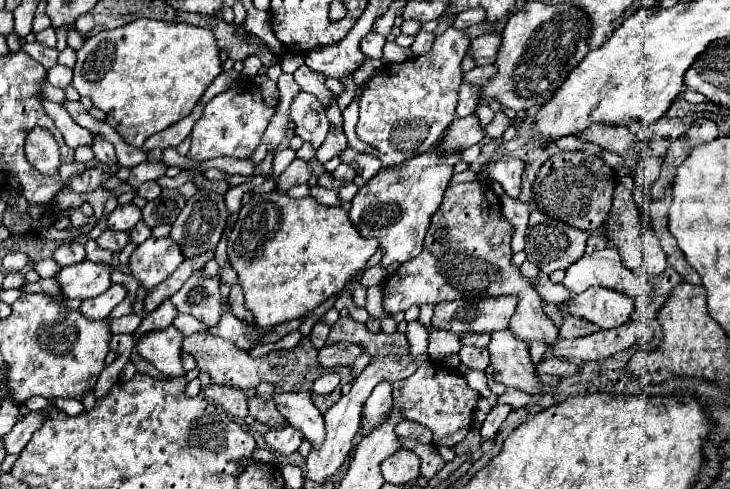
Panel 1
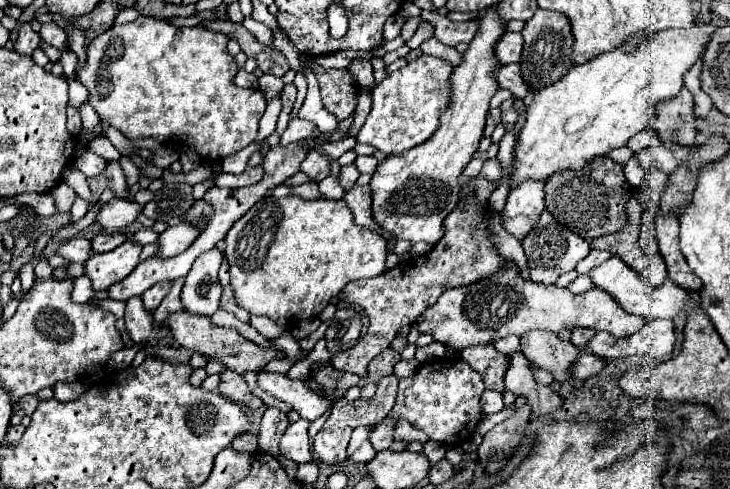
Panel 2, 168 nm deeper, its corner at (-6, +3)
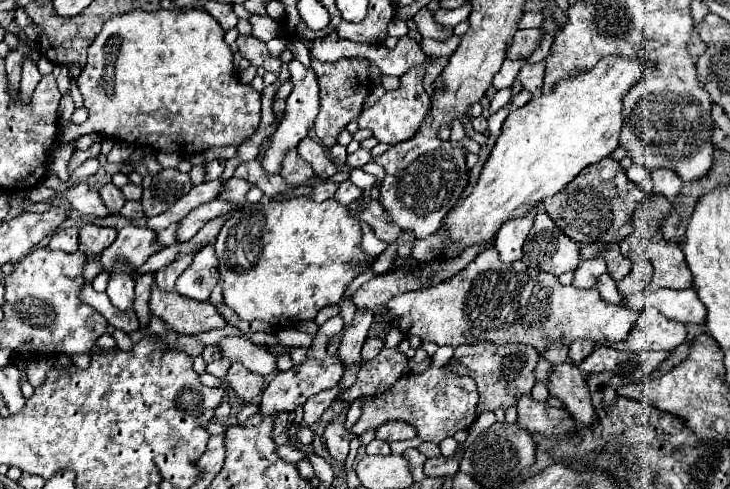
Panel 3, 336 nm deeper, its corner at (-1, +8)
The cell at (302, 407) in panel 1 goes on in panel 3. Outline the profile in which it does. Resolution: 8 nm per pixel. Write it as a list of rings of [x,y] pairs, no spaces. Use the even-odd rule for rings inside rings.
[[[223,337],[217,345],[225,359],[239,361],[257,375],[269,377],[277,373],[275,355],[267,347],[257,345],[247,337]]]

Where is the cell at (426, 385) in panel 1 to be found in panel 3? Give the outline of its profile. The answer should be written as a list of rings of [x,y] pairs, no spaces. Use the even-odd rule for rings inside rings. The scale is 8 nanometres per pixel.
[[[447,365],[441,369],[429,367],[423,375],[405,375],[401,377],[387,393],[377,397],[361,399],[361,417],[353,431],[369,431],[377,429],[387,421],[405,421],[415,427],[417,435],[423,441],[441,443],[445,437],[453,437],[453,433],[461,429],[469,429],[475,421],[475,405],[477,405],[477,385],[471,377],[451,377]]]

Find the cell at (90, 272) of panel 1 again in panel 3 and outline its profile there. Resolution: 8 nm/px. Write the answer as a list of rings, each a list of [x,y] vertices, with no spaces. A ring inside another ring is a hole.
[[[123,227],[117,233],[117,239],[101,253],[101,263],[109,271],[117,259],[125,259],[131,265],[139,267],[153,253],[161,251],[163,245],[157,241],[157,233],[149,227]]]

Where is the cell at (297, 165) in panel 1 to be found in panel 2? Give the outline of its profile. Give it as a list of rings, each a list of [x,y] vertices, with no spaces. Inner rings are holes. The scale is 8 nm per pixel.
[[[310,150],[304,158],[304,162],[300,164],[300,170],[310,178],[320,182],[322,178],[326,178],[330,174],[330,164],[328,158],[324,154],[320,154],[318,150]]]

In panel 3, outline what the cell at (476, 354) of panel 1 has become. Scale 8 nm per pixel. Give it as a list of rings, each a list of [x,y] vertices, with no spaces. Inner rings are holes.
[[[473,343],[473,345],[461,345],[455,349],[451,361],[449,361],[449,371],[453,375],[469,375],[475,379],[477,389],[479,389],[479,403],[477,403],[477,413],[483,411],[495,411],[503,409],[507,411],[509,407],[517,405],[517,399],[521,395],[529,395],[533,385],[535,385],[535,367],[539,361],[539,351],[535,347],[523,345],[523,343],[513,343],[513,345],[495,345],[495,343]]]

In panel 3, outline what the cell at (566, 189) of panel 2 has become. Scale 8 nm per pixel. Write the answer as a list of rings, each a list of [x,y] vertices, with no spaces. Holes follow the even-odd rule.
[[[605,157],[597,165],[583,169],[561,193],[547,197],[543,207],[553,223],[575,243],[619,243],[633,233],[637,205],[643,205],[647,193],[627,179],[617,161]]]

